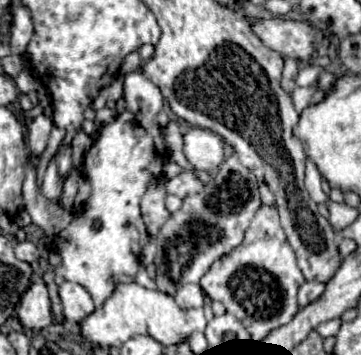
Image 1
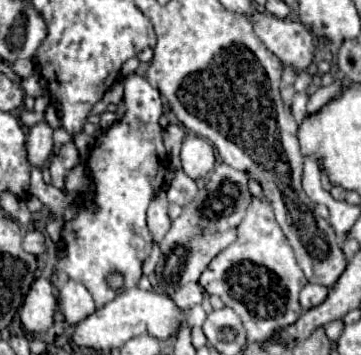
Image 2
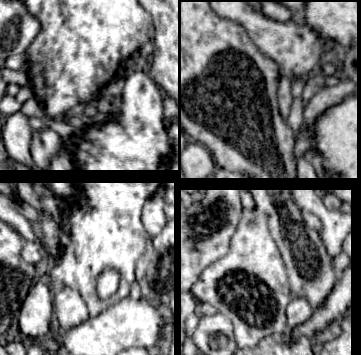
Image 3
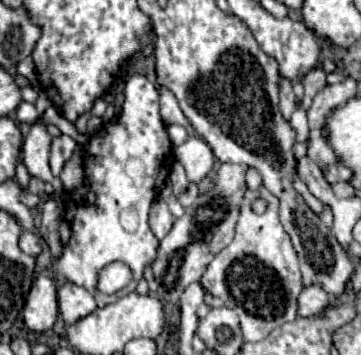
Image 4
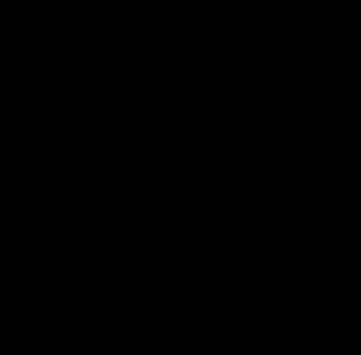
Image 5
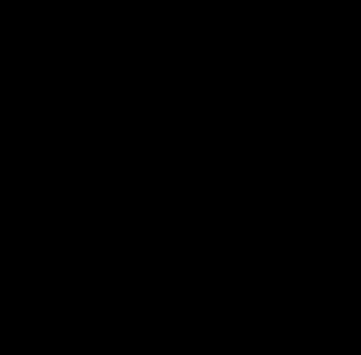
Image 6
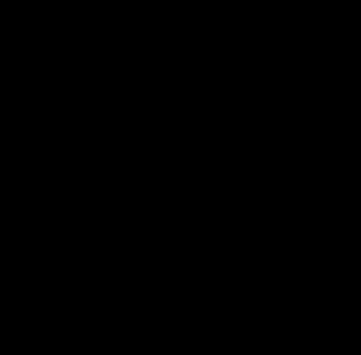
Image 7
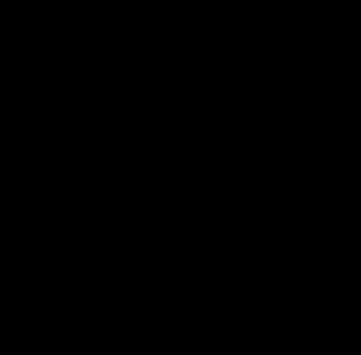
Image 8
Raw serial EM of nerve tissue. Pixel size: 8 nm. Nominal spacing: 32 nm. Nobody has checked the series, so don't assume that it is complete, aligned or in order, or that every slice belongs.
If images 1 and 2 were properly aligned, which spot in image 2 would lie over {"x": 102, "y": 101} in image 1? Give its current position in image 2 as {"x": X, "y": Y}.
{"x": 104, "y": 105}

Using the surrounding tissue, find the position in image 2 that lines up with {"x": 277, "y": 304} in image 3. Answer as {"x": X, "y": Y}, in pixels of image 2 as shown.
{"x": 288, "y": 293}

